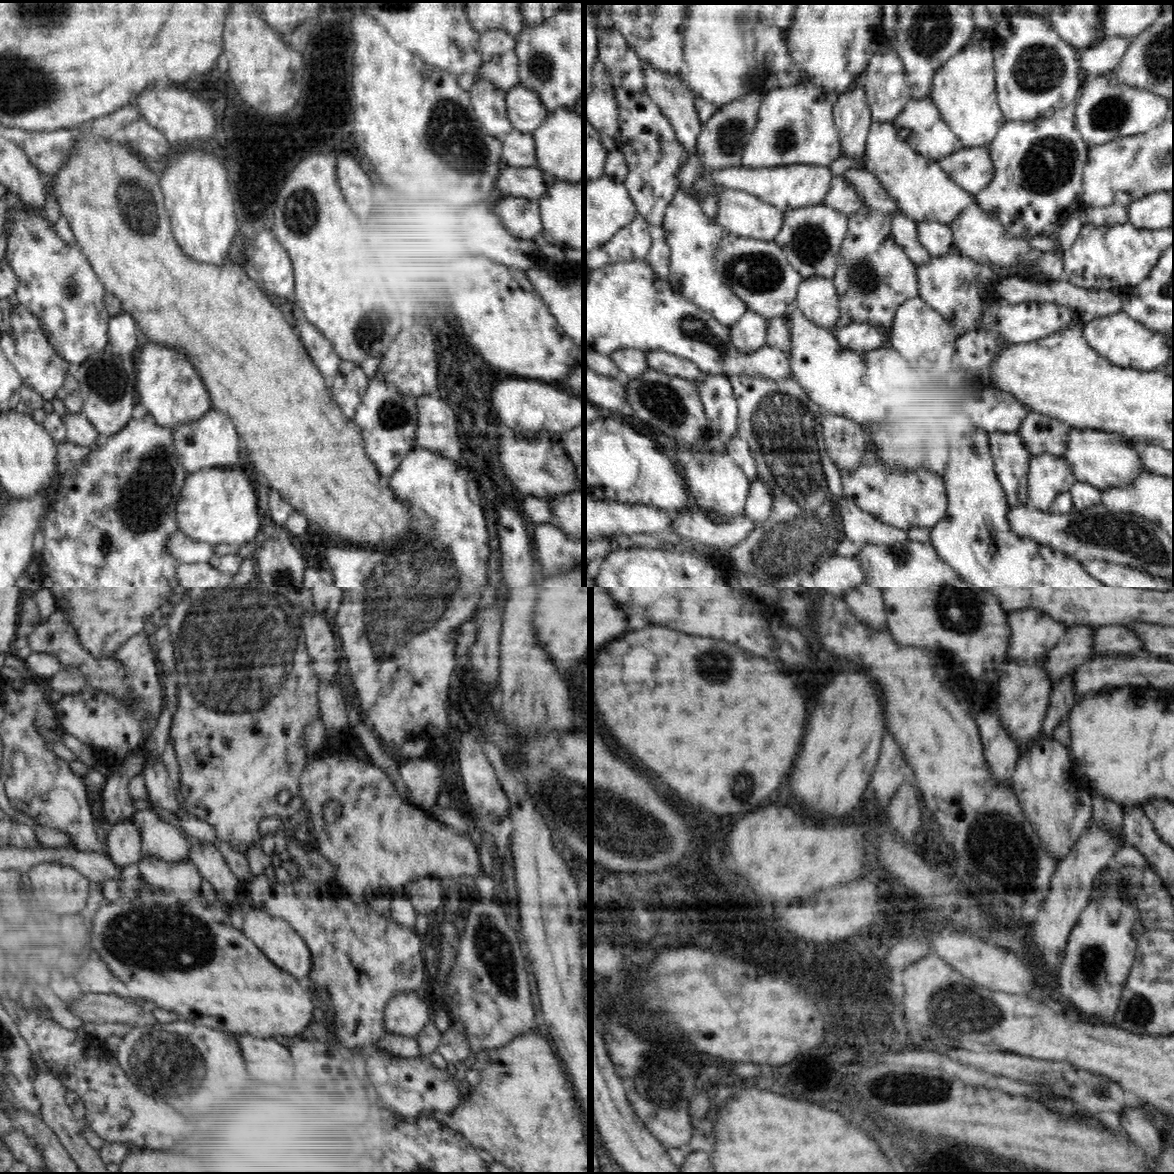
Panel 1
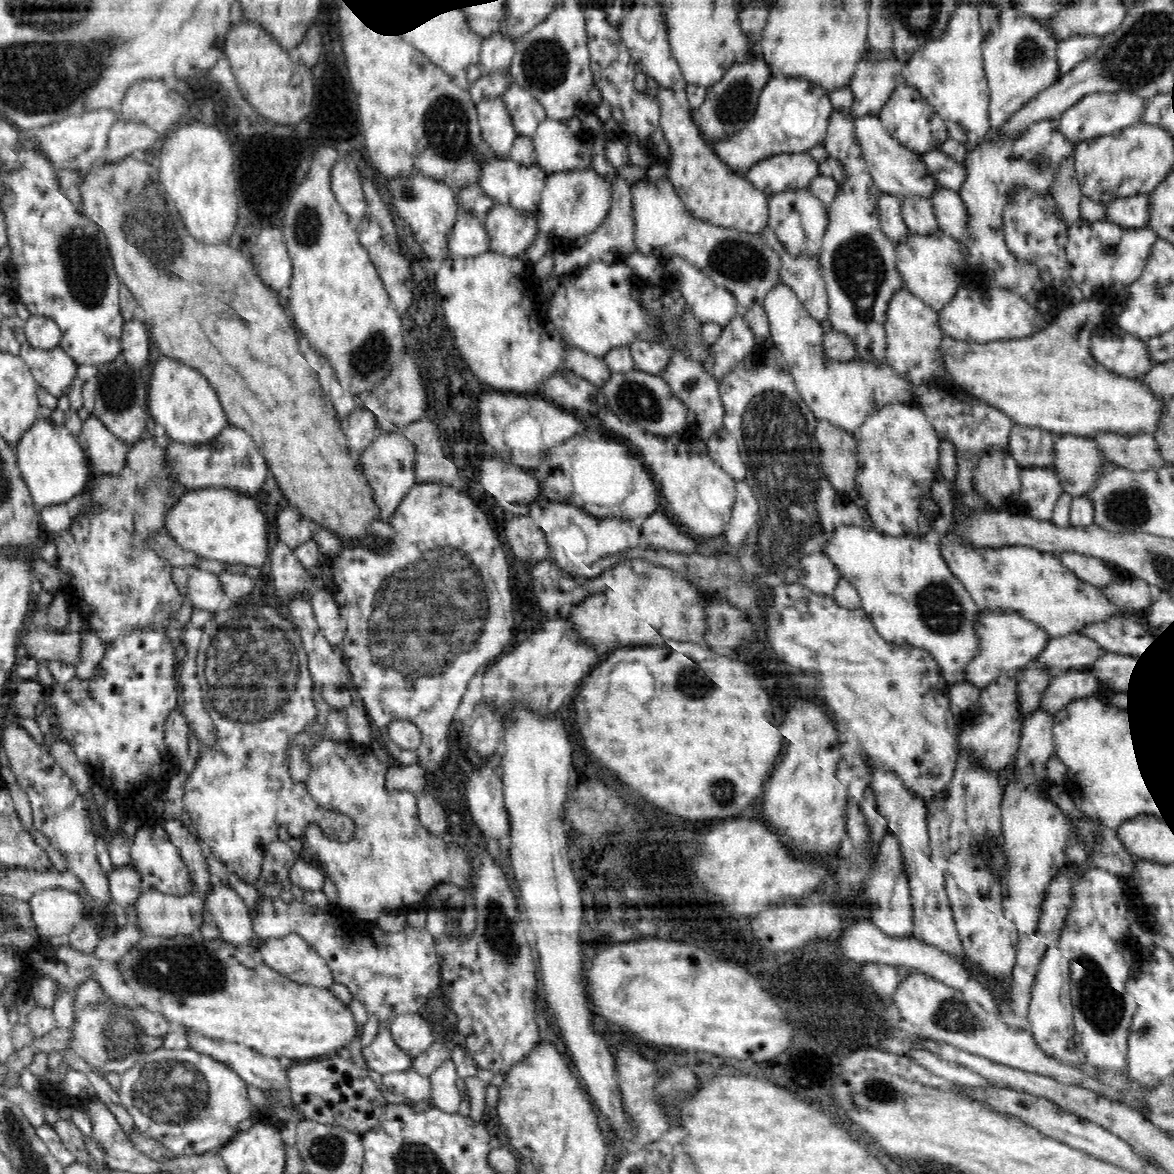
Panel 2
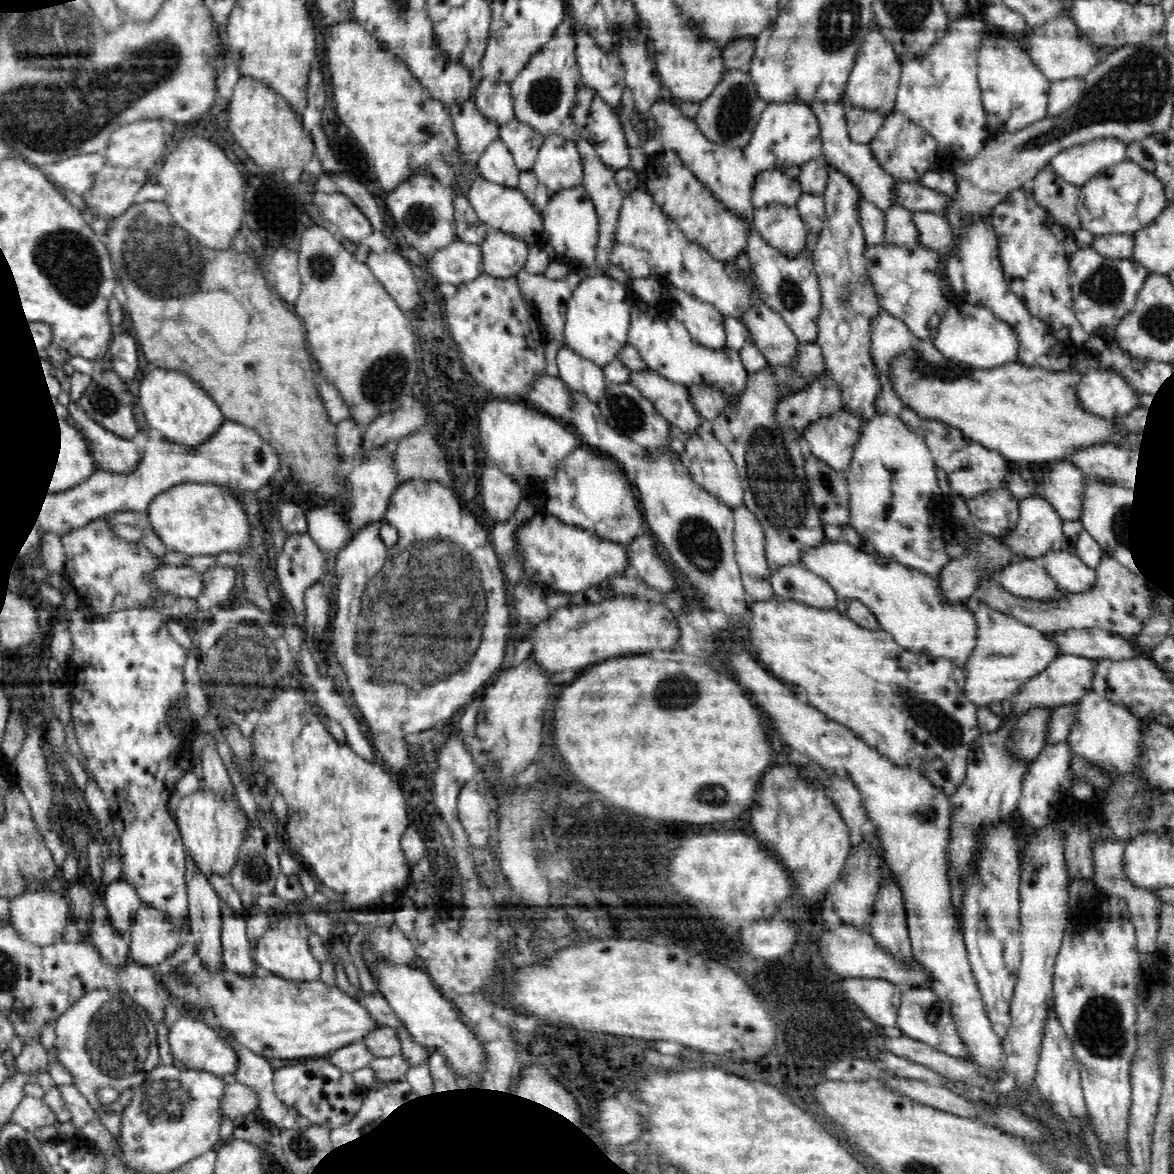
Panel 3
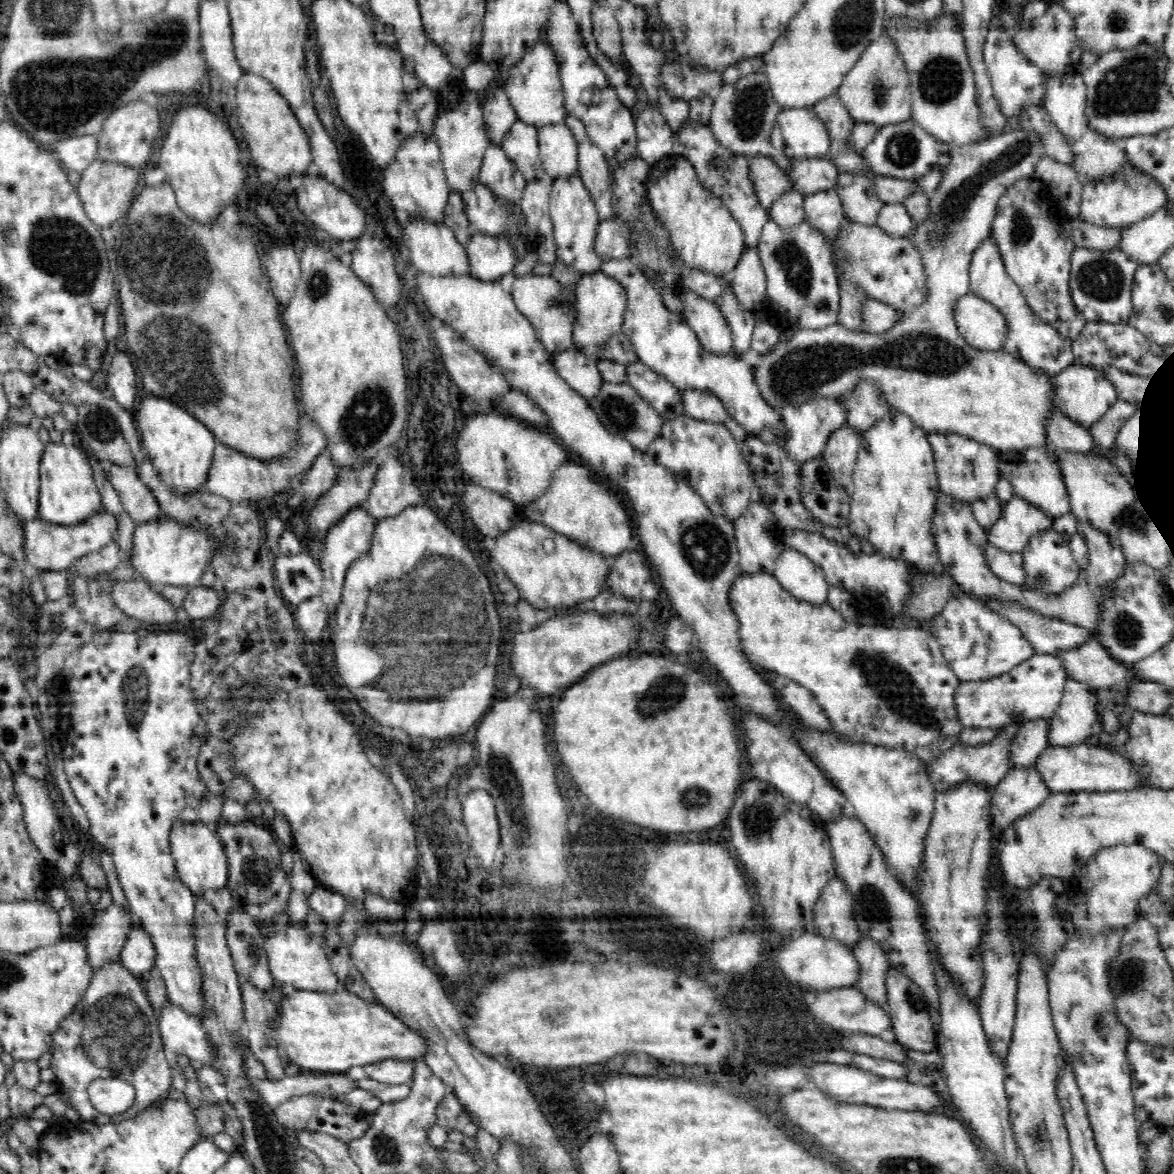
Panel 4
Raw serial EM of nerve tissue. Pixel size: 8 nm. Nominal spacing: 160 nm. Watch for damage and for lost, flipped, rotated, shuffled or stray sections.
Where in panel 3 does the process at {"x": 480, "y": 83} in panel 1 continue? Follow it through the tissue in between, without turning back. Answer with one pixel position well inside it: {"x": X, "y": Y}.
{"x": 496, "y": 164}

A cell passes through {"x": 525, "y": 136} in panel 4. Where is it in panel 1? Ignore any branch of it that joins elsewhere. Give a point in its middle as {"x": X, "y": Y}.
{"x": 525, "y": 108}

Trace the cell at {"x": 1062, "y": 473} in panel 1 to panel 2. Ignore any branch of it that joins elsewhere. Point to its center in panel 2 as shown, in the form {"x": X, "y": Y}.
{"x": 1040, "y": 490}

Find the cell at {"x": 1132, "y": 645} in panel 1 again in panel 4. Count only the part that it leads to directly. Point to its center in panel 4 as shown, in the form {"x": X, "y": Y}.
{"x": 1033, "y": 691}

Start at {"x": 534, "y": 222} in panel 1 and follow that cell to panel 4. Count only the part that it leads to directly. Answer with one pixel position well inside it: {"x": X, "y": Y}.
{"x": 490, "y": 258}

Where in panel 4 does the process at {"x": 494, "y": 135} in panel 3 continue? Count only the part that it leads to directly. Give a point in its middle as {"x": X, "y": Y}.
{"x": 461, "y": 131}

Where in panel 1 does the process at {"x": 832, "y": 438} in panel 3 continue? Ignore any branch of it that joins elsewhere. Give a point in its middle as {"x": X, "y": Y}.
{"x": 876, "y": 387}

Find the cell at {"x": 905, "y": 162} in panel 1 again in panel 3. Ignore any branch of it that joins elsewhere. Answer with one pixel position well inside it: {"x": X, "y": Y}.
{"x": 856, "y": 161}

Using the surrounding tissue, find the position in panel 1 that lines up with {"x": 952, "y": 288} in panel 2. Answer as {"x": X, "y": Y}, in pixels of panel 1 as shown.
{"x": 955, "y": 298}

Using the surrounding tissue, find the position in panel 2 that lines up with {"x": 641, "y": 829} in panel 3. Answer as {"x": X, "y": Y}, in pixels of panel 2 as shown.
{"x": 647, "y": 833}

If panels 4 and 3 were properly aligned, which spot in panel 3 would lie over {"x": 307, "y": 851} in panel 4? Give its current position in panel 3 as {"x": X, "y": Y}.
{"x": 299, "y": 851}

